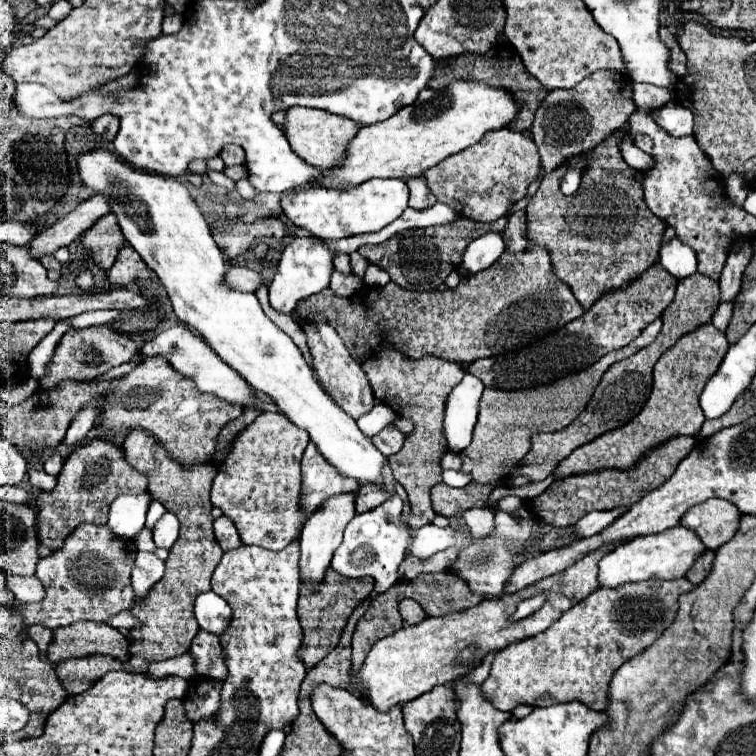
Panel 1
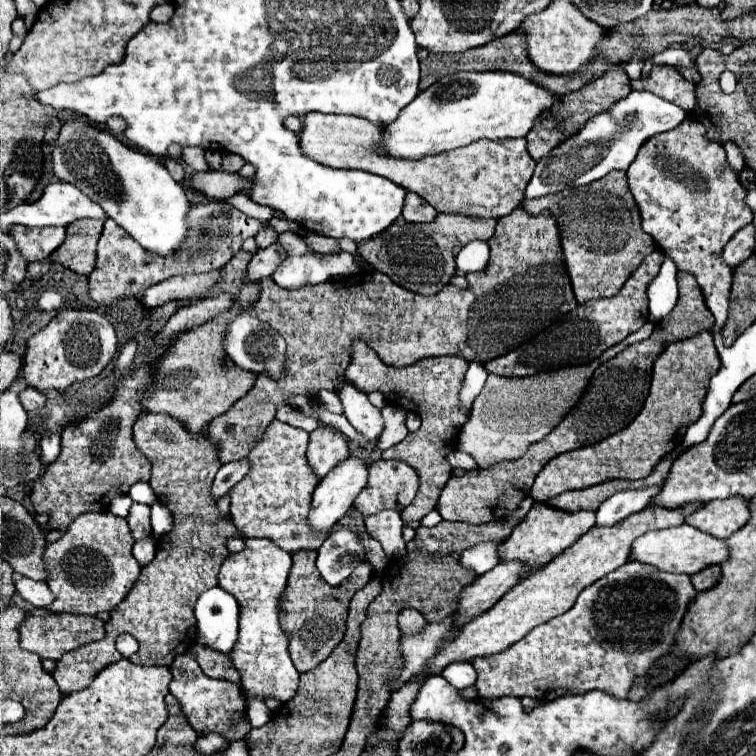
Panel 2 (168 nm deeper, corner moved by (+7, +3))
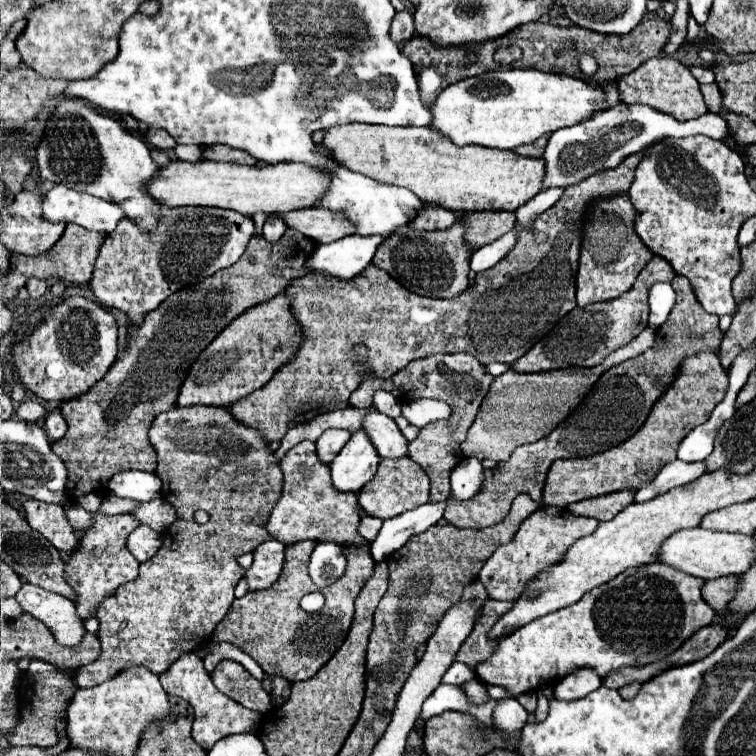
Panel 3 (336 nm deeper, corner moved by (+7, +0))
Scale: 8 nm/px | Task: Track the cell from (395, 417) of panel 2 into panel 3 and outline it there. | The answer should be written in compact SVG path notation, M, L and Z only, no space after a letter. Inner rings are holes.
M398 417L398 419L396 419L396 425L400 427L402 435L404 435L408 441L414 441L414 439L418 437L418 433L420 433L420 427L414 427L414 425L408 423L404 417Z

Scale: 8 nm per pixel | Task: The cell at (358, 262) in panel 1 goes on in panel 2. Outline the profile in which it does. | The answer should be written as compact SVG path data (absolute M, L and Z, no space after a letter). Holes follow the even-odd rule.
M302 230L302 234L304 234L306 244L310 248L314 248L316 252L320 252L320 254L340 254L342 252L338 240L332 240L332 238L326 238L326 236L318 236L318 234L306 232L306 230Z

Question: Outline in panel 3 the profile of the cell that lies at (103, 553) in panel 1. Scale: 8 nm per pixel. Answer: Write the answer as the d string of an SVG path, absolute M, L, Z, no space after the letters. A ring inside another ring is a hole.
M96 513L94 525L86 529L84 537L80 539L80 547L70 555L66 561L66 579L78 593L78 615L82 619L88 619L96 613L100 601L108 595L112 595L122 583L134 581L138 577L138 561L136 557L126 549L128 535L140 525L136 515L114 515L104 517Z

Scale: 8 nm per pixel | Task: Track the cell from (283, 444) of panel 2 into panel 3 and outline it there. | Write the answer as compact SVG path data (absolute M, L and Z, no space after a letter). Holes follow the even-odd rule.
M300 441L298 445L294 445L282 457L280 465L284 471L284 491L266 523L270 535L276 541L284 545L304 539L332 541L338 545L368 545L368 541L360 539L358 535L358 497L354 493L338 491L332 485L330 467L318 459L312 441Z

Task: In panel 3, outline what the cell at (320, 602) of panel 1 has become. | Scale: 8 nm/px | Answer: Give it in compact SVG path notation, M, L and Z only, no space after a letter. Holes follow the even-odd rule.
M312 539L288 545L280 579L270 589L252 591L242 599L234 599L210 639L214 643L232 643L240 647L240 651L248 653L266 675L278 675L290 683L314 677L344 643L354 619L354 599L374 571L374 559L366 545L344 547L344 557L348 561L344 575L334 585L320 589L326 603L318 613L310 615L300 607L300 599L306 593L318 591L308 575L308 559L314 547L316 541Z

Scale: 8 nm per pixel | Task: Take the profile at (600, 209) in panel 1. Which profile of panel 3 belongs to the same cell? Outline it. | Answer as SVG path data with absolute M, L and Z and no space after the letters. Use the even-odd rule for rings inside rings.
M626 195L602 199L596 205L592 203L586 215L588 215L588 223L584 227L580 269L576 277L578 307L584 307L596 301L610 301L624 295L634 285L638 273L654 257L652 253L646 251L646 245L640 241L640 237L634 231L636 209L632 207Z

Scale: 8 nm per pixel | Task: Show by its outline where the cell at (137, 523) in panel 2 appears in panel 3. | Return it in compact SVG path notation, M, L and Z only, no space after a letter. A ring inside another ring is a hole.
M154 499L154 501L142 503L134 511L134 515L140 519L142 525L152 527L154 531L164 531L164 529L168 529L174 523L176 509L164 499Z

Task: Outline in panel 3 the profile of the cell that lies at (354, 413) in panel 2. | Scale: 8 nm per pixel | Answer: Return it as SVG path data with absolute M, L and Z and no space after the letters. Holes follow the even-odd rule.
M374 411L364 417L362 429L370 435L374 447L378 453L386 459L400 459L408 455L408 441L400 433L394 419L382 415L380 411Z

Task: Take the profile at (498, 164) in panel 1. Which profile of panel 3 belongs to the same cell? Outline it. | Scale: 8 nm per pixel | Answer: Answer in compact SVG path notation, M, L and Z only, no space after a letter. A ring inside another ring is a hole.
M352 123L344 127L332 127L326 131L324 145L334 151L334 161L342 163L346 169L372 177L380 183L400 185L416 193L430 205L440 205L450 211L516 211L522 203L532 199L542 189L542 179L546 175L544 159L532 159L516 155L514 151L490 149L482 145L458 147L448 137L432 131L432 127L386 127L386 125L362 125Z

